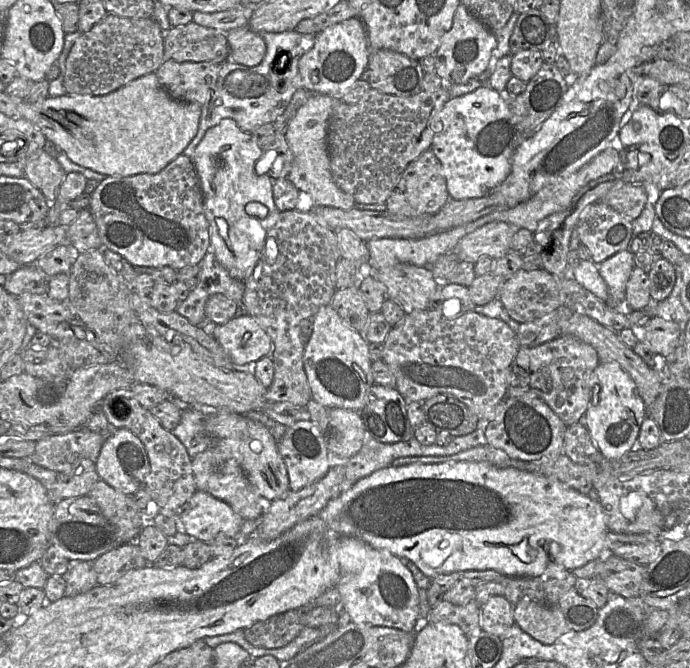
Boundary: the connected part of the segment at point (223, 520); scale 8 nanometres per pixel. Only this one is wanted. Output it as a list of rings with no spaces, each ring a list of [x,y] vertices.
[[[195,491],[179,509],[178,518],[187,535],[205,543],[217,537],[237,539],[244,522],[228,504],[202,491]]]

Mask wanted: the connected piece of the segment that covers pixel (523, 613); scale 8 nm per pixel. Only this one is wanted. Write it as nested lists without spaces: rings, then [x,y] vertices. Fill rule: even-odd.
[[[520,601],[514,606],[514,619],[524,632],[545,645],[556,643],[571,631],[559,607],[542,601]]]

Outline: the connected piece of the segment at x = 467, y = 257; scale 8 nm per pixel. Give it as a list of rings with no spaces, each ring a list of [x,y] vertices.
[[[502,221],[487,223],[464,236],[454,252],[460,261],[473,264],[483,255],[492,259],[501,258],[511,250],[512,237],[518,229]]]

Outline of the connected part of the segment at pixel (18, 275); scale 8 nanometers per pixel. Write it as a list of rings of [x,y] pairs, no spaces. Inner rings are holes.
[[[36,264],[23,265],[7,276],[3,287],[16,297],[23,293],[48,293],[49,278]]]

